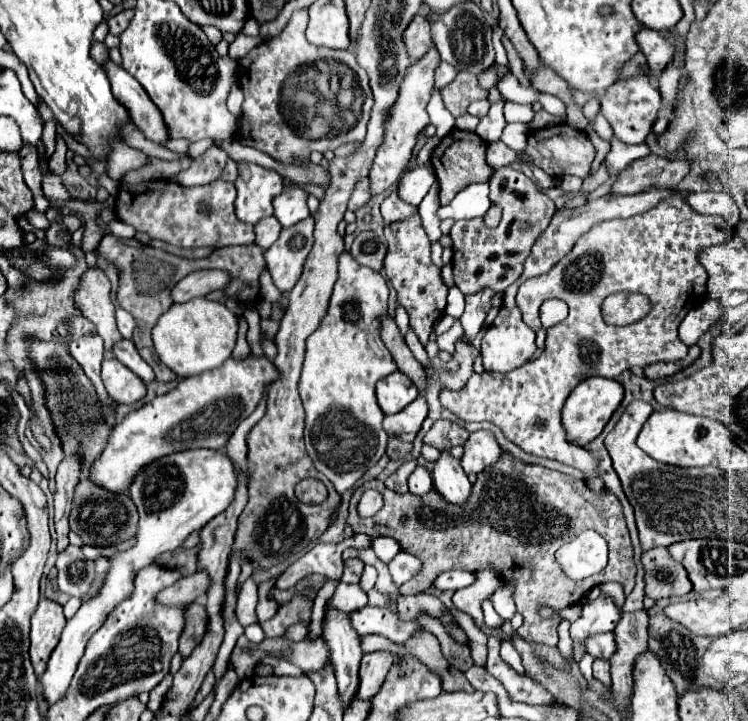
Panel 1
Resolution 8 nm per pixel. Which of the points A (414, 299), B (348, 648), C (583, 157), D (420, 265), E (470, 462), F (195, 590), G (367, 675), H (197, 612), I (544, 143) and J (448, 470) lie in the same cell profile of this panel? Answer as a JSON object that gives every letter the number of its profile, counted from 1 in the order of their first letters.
{"A":1,"B":2,"C":3,"D":1,"E":4,"F":5,"G":6,"H":7,"I":3,"J":8}

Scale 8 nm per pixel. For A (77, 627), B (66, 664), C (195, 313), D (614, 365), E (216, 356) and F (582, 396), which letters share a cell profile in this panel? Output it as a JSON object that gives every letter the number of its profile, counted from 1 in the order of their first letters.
{"A":1,"B":1,"C":2,"D":3,"E":2,"F":4}

